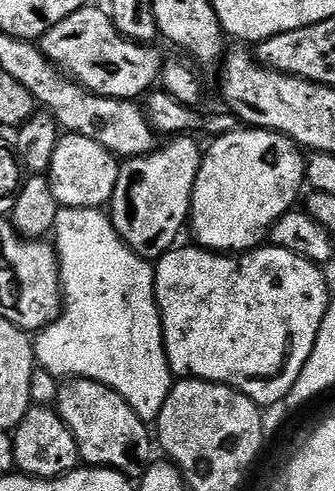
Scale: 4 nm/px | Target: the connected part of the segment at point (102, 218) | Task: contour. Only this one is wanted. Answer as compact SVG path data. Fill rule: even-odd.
M66 206L57 209L56 228L54 231L55 238L54 249L57 258L60 259L62 309L60 315L43 330L42 338L44 338L44 342L37 341L35 343L34 349L39 369L50 372L58 380L67 380L70 378L89 378L90 380L94 380L98 384L102 384L106 388L118 392L118 396L122 396L122 400L126 400L126 404L130 404L130 408L134 408L134 412L143 422L146 424L155 423L156 418L162 412L162 404L166 404L166 396L170 396L170 392L172 391L174 375L168 363L166 348L164 347L164 329L162 328L162 320L160 319L160 309L156 303L156 272L153 263L149 259L138 256L120 239L111 217L100 208L91 210L90 208L70 208Z

